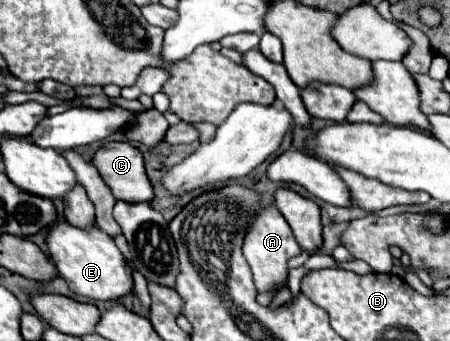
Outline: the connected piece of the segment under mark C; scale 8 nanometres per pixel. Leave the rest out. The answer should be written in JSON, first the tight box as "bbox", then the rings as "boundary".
{"bbox":[93,143,153,203],"boundary":[[[105,143],[93,157],[103,181],[111,187],[115,199],[127,203],[151,203],[153,185],[145,173],[143,155],[131,143]]]}

